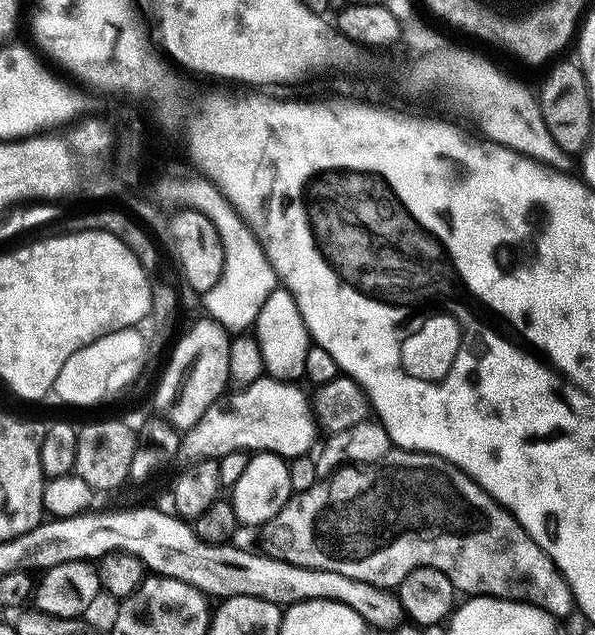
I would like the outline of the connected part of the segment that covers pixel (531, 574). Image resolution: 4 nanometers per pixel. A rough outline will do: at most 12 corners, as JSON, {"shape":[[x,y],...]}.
{"shape":[[447,459],[342,465],[260,528],[273,559],[575,610],[560,569]]}

